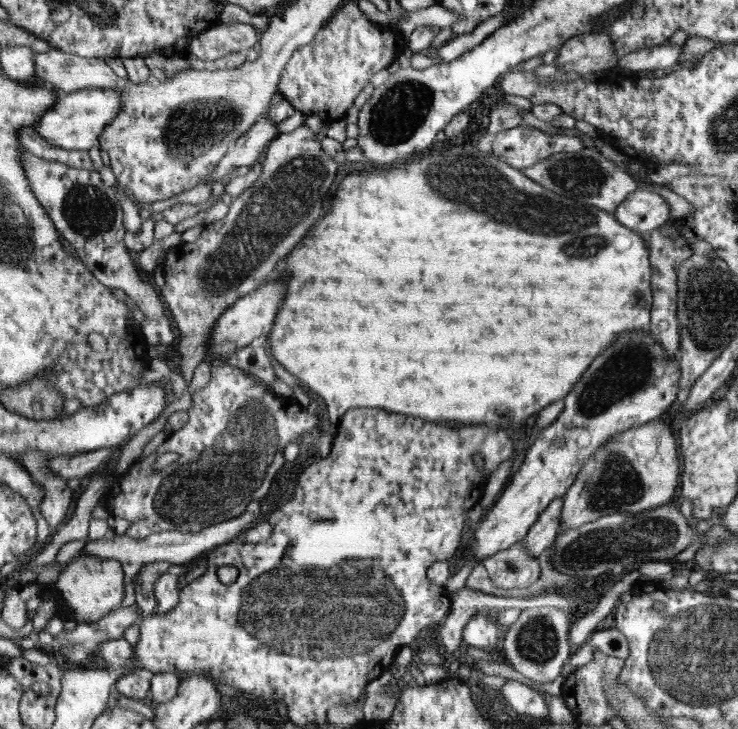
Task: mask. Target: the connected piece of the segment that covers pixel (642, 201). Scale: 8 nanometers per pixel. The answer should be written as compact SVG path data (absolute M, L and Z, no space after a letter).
M637 188L612 214L628 230L647 236L652 230L667 223L669 210L668 202L660 194Z

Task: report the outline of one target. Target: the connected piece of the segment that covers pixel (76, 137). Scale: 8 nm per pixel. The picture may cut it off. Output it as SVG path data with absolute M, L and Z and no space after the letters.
M86 88L65 93L61 95L58 104L38 121L34 131L50 146L58 146L66 150L88 151L92 146L99 144L100 133L118 115L120 105L122 105L122 96L112 88Z

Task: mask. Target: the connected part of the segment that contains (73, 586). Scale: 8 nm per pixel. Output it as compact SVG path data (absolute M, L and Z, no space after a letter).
M75 556L66 563L55 582L58 593L74 608L78 623L92 624L108 616L124 600L124 572L122 564L116 560L96 559L95 557Z

